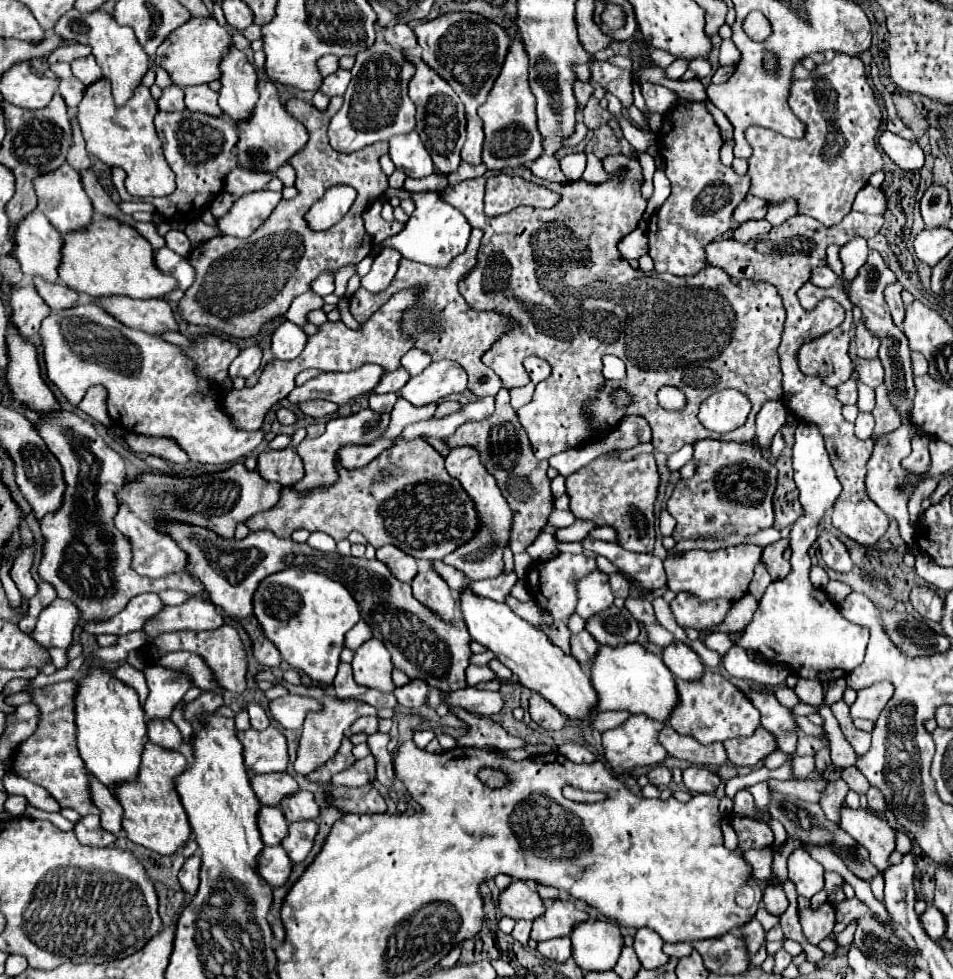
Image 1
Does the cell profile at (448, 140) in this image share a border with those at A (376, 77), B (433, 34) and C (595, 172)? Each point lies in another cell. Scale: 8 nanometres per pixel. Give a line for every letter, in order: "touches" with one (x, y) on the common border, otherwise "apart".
A: touches (408, 89)
B: touches (457, 97)
C: apart

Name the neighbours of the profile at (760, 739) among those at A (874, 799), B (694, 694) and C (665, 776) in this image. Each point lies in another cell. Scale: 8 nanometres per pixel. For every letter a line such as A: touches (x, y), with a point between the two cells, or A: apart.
A: apart
B: touches (741, 736)
C: apart

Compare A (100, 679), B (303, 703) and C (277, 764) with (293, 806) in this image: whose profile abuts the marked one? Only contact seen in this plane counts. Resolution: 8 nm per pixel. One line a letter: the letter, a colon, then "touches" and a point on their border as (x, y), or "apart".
A: apart
B: apart
C: apart

